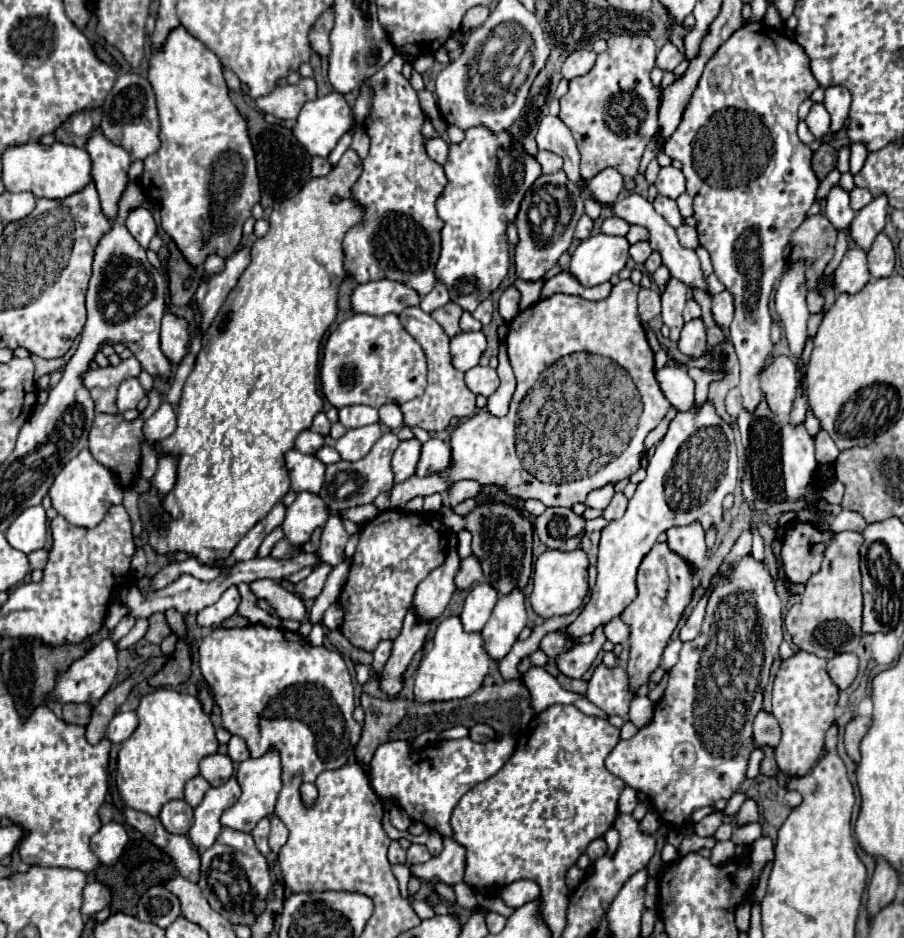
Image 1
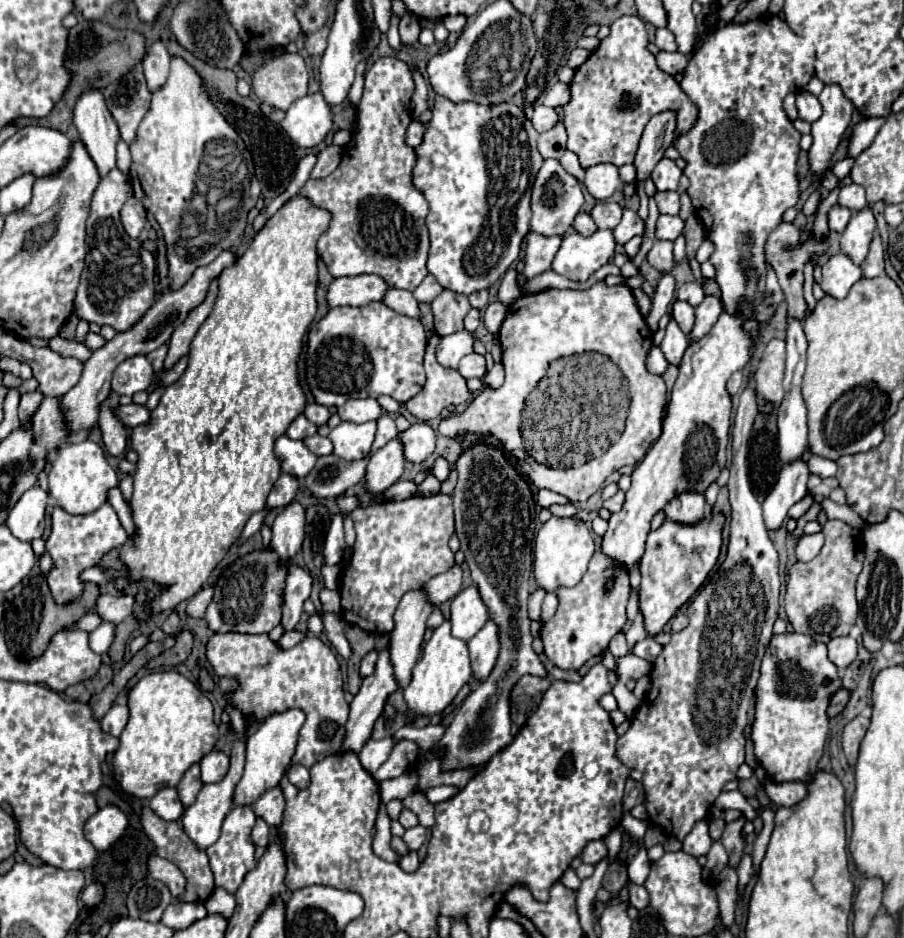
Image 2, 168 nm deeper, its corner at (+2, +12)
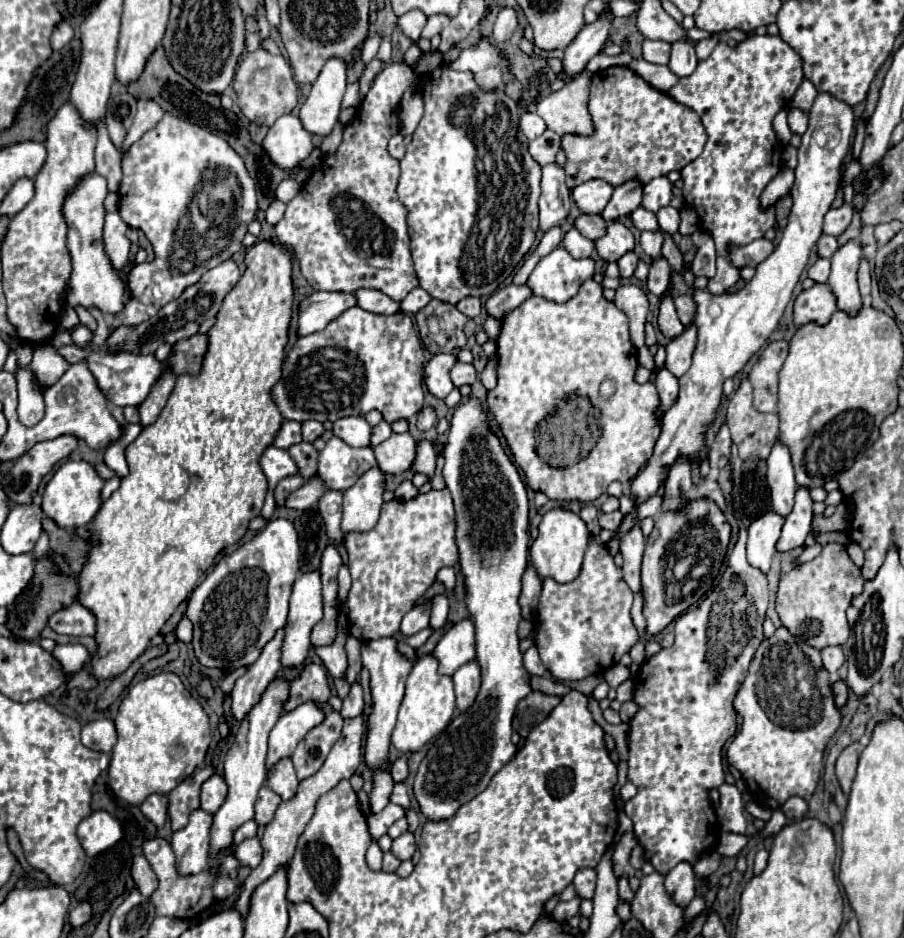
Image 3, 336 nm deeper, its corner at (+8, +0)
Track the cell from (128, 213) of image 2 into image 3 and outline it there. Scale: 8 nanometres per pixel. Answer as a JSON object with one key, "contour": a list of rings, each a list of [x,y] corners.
{"contour":[[[118,212],[106,214],[102,240],[104,240],[104,250],[108,252],[108,260],[110,260],[112,268],[116,268],[116,270],[122,270],[128,264],[130,240],[126,238],[126,230],[128,230],[128,226],[124,224],[124,220],[120,218]]]}

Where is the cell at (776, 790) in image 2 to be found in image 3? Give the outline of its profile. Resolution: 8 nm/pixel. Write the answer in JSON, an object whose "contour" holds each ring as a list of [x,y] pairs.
{"contour":[[[792,796],[782,804],[782,812],[786,814],[788,820],[800,820],[808,812],[808,802],[800,796]]]}

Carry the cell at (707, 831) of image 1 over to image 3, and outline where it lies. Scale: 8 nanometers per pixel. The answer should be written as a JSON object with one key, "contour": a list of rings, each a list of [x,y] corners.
{"contour":[[[680,862],[676,868],[672,868],[664,878],[664,886],[666,886],[666,892],[672,896],[674,904],[680,904],[680,908],[686,908],[694,898],[694,888],[696,888],[692,864]]]}

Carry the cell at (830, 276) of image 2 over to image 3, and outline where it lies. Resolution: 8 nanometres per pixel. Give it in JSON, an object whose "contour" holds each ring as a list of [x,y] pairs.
{"contour":[[[816,284],[810,290],[802,290],[794,300],[794,326],[804,326],[816,322],[820,326],[828,324],[830,316],[836,312],[836,298],[826,284]]]}

